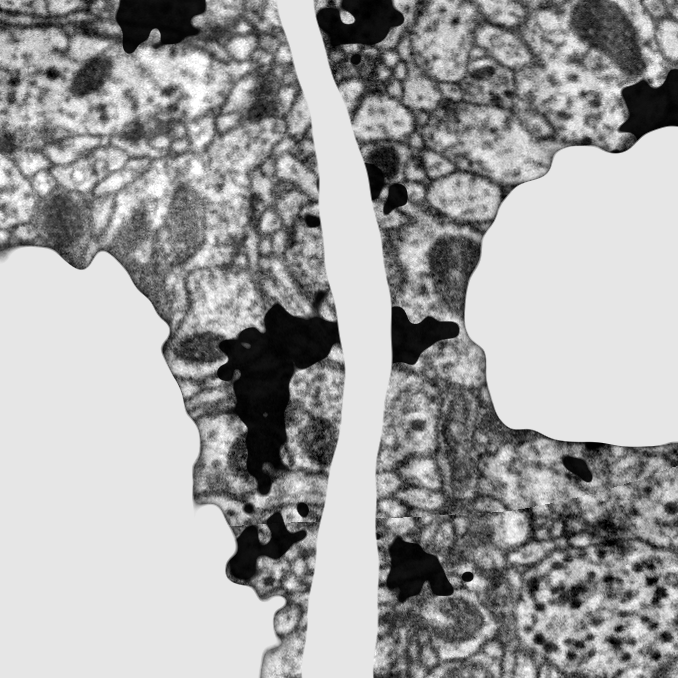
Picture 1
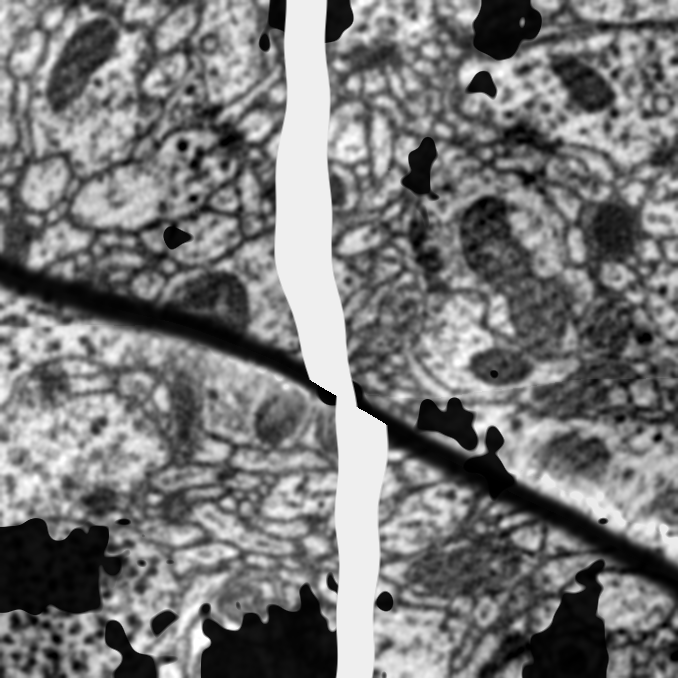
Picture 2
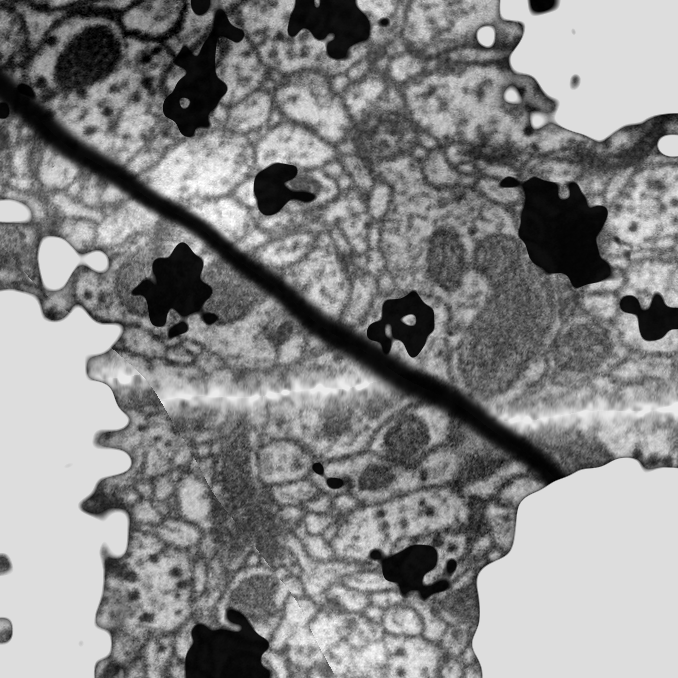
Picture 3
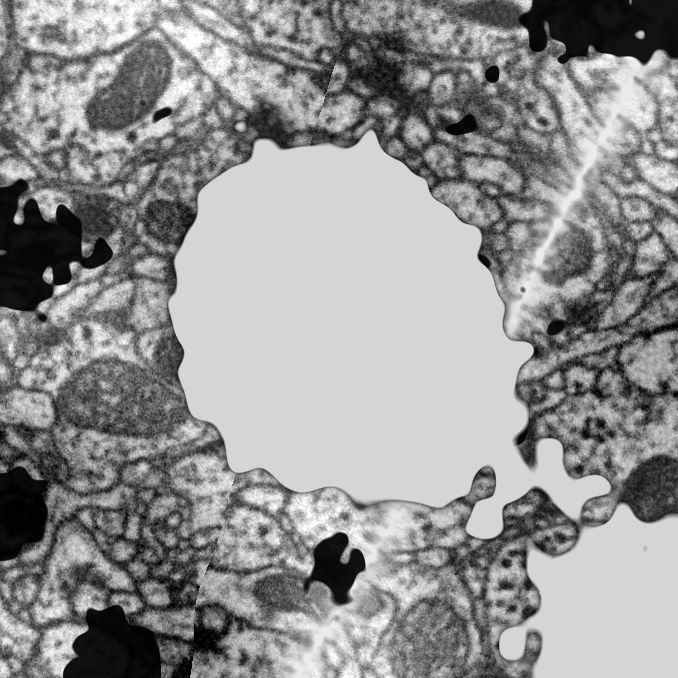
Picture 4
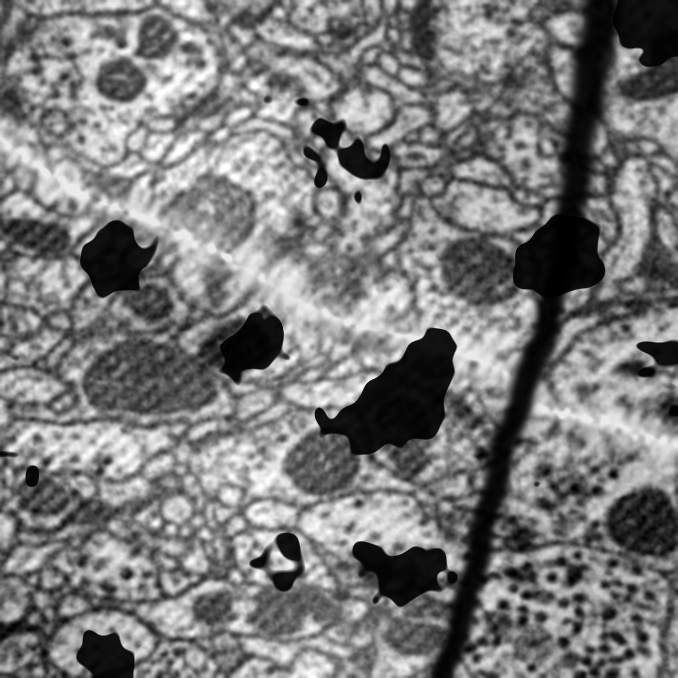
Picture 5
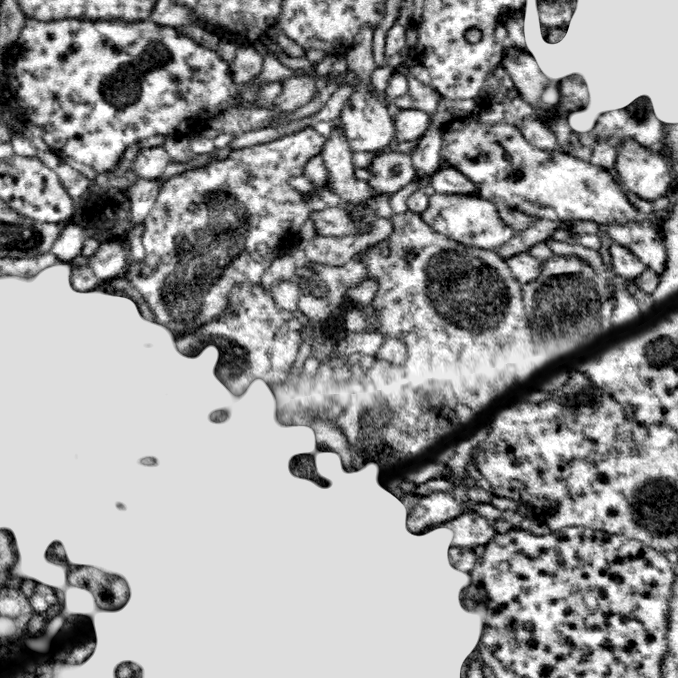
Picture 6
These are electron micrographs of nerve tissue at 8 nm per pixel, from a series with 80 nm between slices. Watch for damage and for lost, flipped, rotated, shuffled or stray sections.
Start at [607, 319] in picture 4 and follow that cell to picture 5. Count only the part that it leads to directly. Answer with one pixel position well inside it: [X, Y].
[635, 188]

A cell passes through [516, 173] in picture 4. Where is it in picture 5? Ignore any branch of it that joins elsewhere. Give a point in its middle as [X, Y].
[481, 170]

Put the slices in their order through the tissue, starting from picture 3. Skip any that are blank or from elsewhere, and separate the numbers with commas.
3, 1, 2, 6, 5, 4

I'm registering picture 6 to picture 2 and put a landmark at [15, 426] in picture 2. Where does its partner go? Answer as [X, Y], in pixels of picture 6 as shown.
[618, 442]

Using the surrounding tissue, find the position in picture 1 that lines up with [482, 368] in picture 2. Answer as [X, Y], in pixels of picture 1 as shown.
[205, 346]

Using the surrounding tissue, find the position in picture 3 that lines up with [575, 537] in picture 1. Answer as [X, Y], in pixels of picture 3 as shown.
[136, 515]

